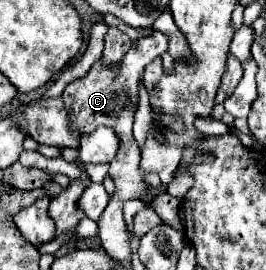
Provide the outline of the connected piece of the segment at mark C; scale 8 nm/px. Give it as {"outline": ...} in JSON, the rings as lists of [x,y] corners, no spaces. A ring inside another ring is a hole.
{"outline":[[[154,31],[150,37],[142,37],[136,41],[136,47],[132,47],[124,55],[122,69],[118,73],[102,67],[102,63],[94,63],[82,79],[72,81],[62,93],[62,101],[70,111],[70,127],[74,127],[74,131],[78,131],[80,135],[86,135],[100,125],[112,127],[118,121],[122,107],[130,107],[130,105],[138,107],[138,79],[144,75],[144,67],[154,57],[166,51],[168,51],[168,37]]]}

